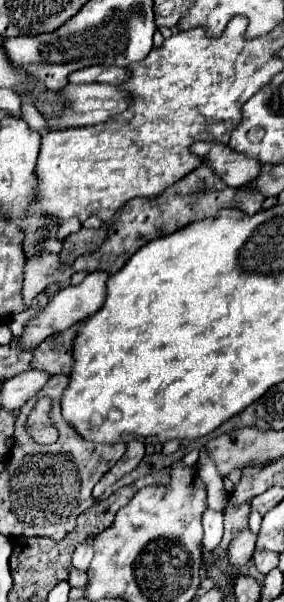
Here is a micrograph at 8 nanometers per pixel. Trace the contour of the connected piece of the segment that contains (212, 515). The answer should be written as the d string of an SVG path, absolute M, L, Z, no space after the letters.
M212 508L204 510L202 516L202 528L204 528L204 548L214 550L222 540L222 512L216 512Z

